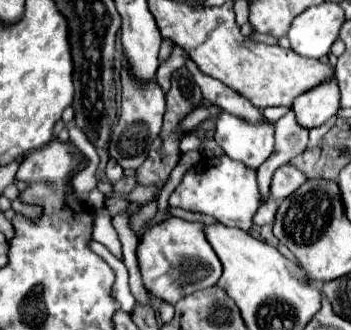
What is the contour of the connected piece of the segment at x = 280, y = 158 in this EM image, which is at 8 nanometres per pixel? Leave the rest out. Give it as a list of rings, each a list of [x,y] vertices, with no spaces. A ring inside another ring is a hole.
[[[289,109],[289,113],[283,115],[275,123],[273,155],[257,169],[257,185],[259,185],[263,201],[267,201],[267,197],[269,197],[269,185],[271,185],[271,177],[273,177],[275,169],[289,163],[295,155],[305,151],[305,147],[307,147],[307,131],[297,127],[295,115]]]

